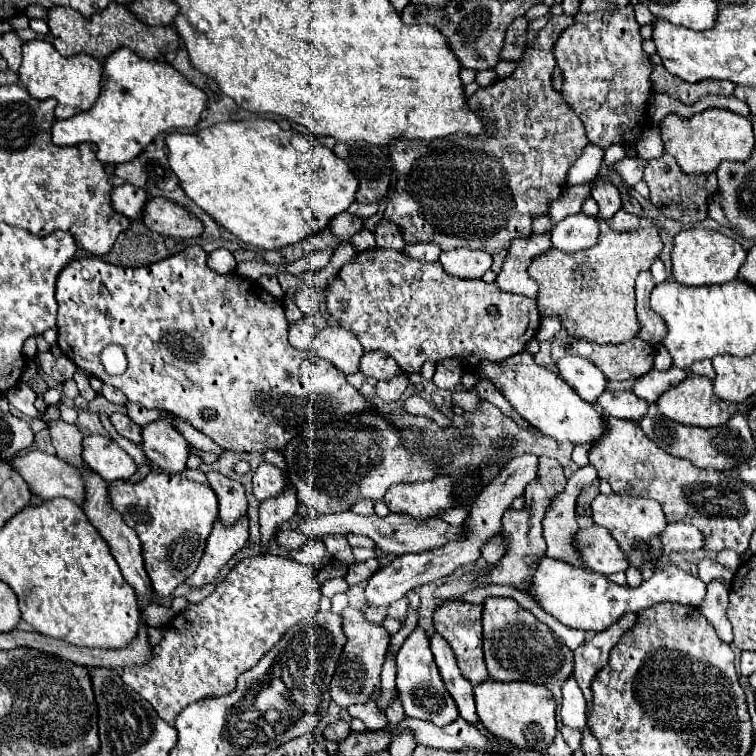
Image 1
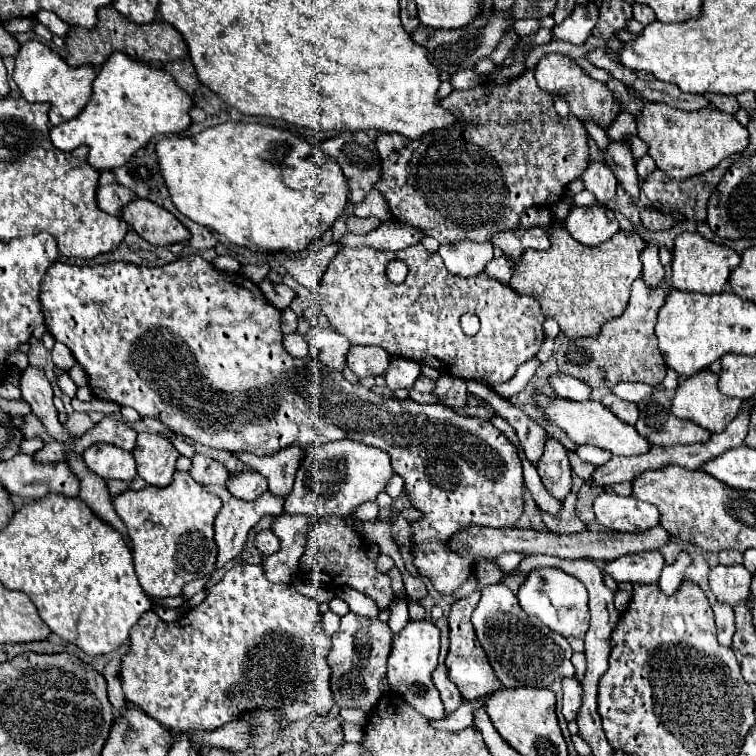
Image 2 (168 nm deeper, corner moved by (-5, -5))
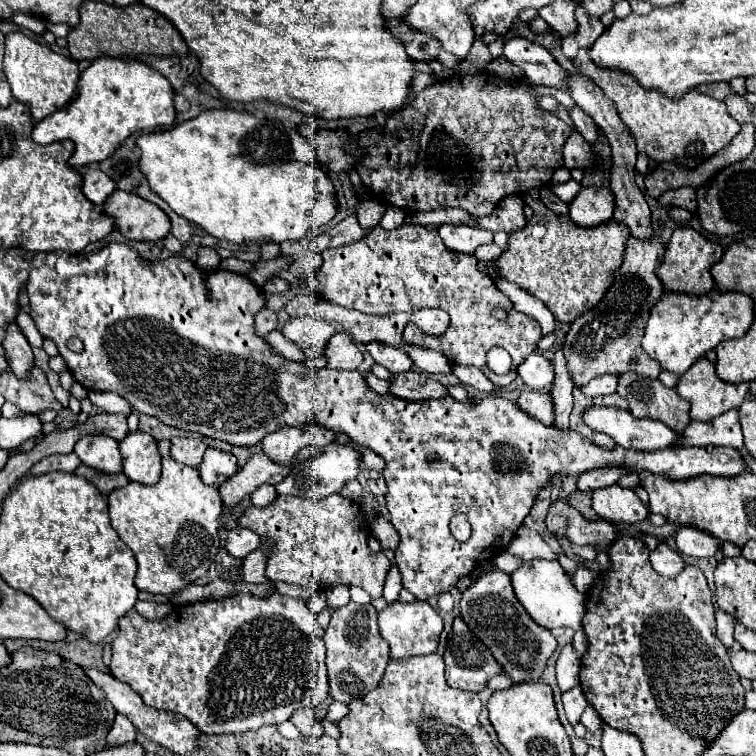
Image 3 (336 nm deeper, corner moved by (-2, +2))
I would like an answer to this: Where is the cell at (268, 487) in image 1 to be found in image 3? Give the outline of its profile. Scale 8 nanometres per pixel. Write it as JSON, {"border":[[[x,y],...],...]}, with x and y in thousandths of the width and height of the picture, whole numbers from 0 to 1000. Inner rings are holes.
{"border":[[[276,593],[269,603],[269,614],[263,616],[263,630],[271,640],[290,643],[300,638],[306,630],[316,624],[313,606],[303,598],[292,598],[284,593]]]}

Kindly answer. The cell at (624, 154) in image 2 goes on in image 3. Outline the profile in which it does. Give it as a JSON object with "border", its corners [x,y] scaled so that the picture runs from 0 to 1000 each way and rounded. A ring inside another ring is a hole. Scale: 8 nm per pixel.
{"border":[[[758,140],[758,143],[753,146],[753,151],[755,151],[755,159],[758,159],[761,169],[769,175],[769,180],[771,180],[779,190],[787,190],[790,183],[792,183],[792,169],[790,169],[790,164],[787,164],[766,140]]]}

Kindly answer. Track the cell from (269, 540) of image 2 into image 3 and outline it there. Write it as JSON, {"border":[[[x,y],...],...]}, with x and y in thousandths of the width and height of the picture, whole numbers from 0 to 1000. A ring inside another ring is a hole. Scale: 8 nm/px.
{"border":[[[308,698],[308,701],[290,701],[292,720],[303,728],[311,738],[324,738],[335,728],[343,725],[343,706],[332,698]]]}

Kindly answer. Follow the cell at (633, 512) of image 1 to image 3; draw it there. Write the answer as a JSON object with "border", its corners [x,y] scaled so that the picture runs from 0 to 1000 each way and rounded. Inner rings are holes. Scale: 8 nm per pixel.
{"border":[[[816,640],[784,651],[784,675],[811,693],[845,693],[858,683],[856,669],[843,653],[835,646],[821,646]]]}

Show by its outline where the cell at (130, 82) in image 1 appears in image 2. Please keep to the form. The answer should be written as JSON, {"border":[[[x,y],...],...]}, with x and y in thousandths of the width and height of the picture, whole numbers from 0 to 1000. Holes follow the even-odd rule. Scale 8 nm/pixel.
{"border":[[[148,70],[122,110],[122,128],[108,149],[82,165],[66,168],[66,187],[79,200],[114,192],[119,221],[130,226],[161,221],[204,179],[230,179],[251,168],[251,126],[233,112],[225,97],[201,91],[161,70]]]}

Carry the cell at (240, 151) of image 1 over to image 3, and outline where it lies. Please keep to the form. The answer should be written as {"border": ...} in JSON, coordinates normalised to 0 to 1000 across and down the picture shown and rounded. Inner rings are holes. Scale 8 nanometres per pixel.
{"border":[[[295,143],[295,146],[271,146],[261,156],[247,159],[242,164],[234,164],[224,172],[187,177],[181,183],[181,193],[187,196],[187,228],[194,233],[202,254],[208,254],[226,272],[226,278],[231,278],[237,286],[242,286],[250,294],[271,302],[284,315],[295,315],[295,317],[303,317],[303,320],[311,320],[311,323],[321,323],[321,320],[366,320],[366,323],[372,323],[372,320],[380,320],[380,317],[398,317],[411,302],[433,296],[446,280],[443,246],[440,246],[438,235],[433,233],[433,228],[419,217],[419,209],[417,209],[417,201],[414,201],[411,190],[396,175],[390,175],[385,169],[374,169],[372,161],[343,159],[335,151],[300,146],[300,143]]]}

